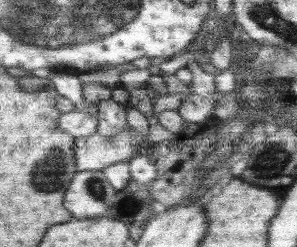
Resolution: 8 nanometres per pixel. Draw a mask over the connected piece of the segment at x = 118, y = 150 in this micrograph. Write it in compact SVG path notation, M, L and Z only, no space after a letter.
M126 128L124 131L121 131L117 133L117 136L115 137L103 137L101 135L98 135L97 132L93 133L93 135L83 138L75 138L73 139L73 147L75 150L75 159L77 164L77 171L99 171L102 169L105 169L108 165L115 164L121 161L127 161L129 163L129 160L139 151L139 147L144 147L144 149L147 151L147 147L143 144L143 137L135 137L131 135L131 132L128 131L128 128Z

